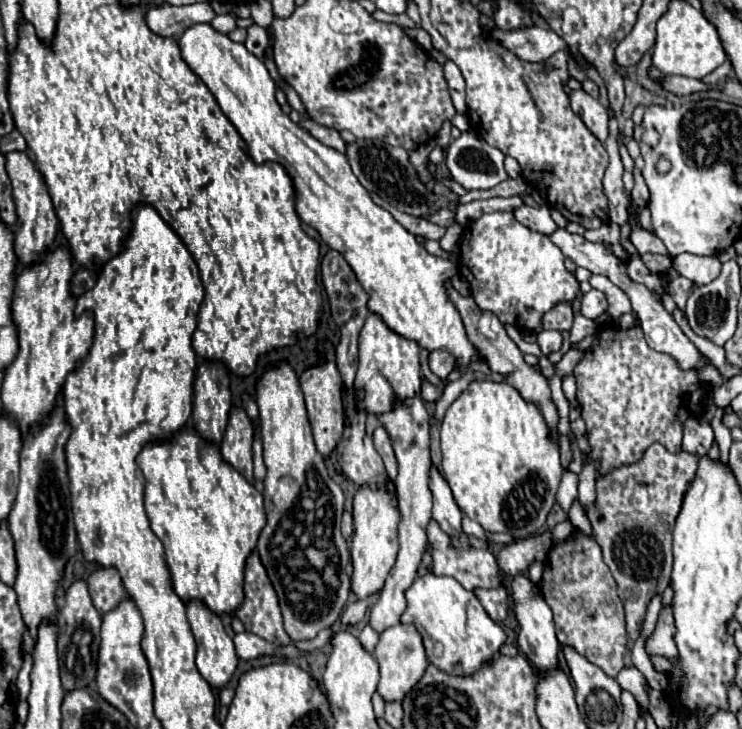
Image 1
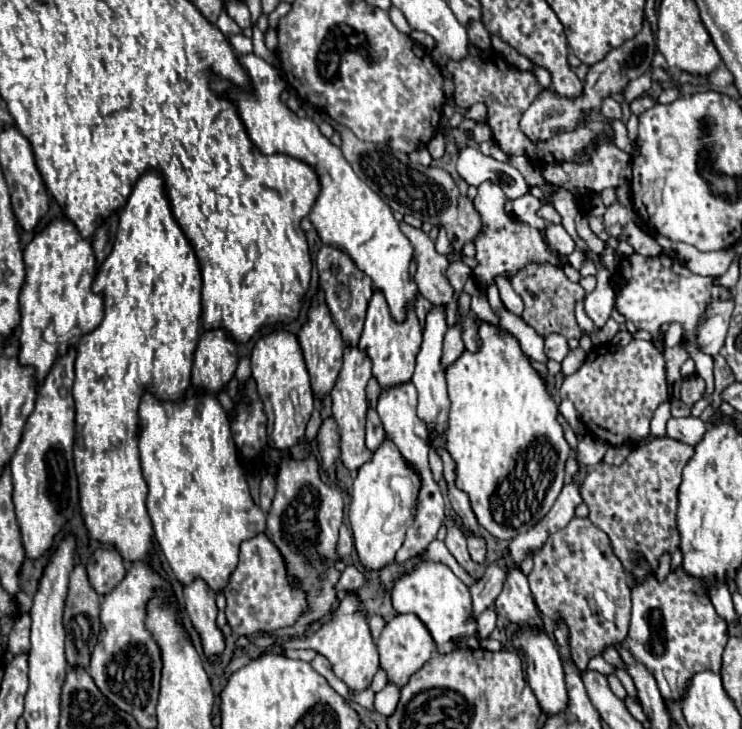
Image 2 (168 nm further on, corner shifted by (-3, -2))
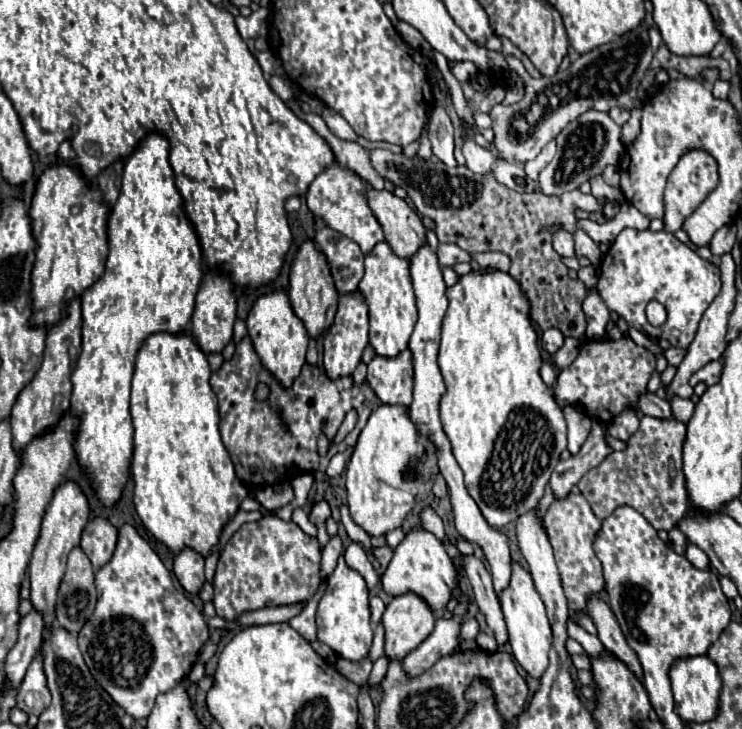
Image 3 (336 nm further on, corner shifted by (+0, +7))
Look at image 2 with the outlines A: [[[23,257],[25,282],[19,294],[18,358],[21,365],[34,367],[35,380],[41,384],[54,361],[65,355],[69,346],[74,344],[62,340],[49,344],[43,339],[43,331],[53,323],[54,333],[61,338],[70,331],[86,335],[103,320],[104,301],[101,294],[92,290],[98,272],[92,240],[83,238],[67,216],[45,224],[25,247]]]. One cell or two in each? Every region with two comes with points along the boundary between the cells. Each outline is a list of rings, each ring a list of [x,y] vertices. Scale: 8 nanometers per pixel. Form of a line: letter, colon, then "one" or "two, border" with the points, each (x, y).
A: one

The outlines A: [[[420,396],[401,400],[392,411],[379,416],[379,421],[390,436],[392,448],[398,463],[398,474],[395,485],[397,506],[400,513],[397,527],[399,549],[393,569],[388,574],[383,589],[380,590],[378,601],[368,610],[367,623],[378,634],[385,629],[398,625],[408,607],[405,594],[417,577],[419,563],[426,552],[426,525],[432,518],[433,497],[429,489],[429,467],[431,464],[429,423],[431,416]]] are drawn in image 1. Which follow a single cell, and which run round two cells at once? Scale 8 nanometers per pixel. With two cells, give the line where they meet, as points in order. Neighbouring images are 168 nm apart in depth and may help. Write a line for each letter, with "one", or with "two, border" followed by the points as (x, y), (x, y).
A: one

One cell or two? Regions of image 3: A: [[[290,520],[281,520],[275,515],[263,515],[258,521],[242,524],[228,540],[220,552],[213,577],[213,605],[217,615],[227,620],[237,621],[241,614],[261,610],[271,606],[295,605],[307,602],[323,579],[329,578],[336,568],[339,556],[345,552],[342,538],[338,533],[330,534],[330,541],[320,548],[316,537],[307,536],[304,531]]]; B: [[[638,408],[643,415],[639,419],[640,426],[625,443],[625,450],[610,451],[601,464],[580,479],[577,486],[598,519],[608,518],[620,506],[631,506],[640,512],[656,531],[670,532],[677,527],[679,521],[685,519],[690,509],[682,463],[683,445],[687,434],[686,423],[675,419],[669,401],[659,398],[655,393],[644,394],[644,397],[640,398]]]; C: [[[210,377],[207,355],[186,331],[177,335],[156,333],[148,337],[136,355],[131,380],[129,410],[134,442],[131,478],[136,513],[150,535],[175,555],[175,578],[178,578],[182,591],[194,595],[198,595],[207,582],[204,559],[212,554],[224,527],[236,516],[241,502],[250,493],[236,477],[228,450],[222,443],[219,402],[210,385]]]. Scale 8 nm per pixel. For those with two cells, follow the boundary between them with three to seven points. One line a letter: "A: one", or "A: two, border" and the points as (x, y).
A: two, border (321, 549), (319, 573), (322, 579)
B: two, border (643, 415), (647, 414), (661, 419), (674, 419)
C: two, border (174, 554), (187, 547), (195, 550), (204, 558)

